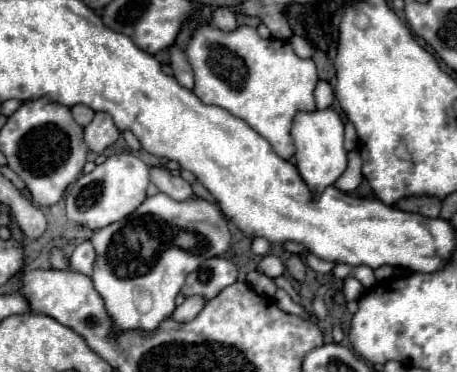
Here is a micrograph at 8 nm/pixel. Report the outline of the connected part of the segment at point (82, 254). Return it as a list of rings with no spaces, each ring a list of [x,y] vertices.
[[[83,241],[83,243],[73,251],[73,255],[69,257],[69,269],[79,271],[79,273],[91,277],[93,265],[95,265],[95,249],[91,247],[89,241]]]

